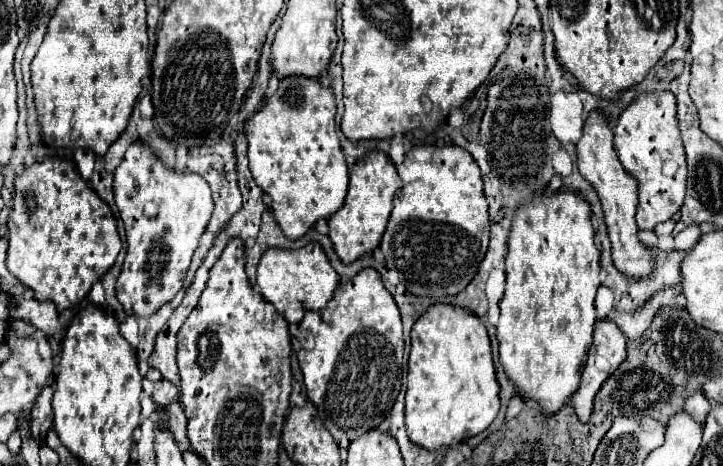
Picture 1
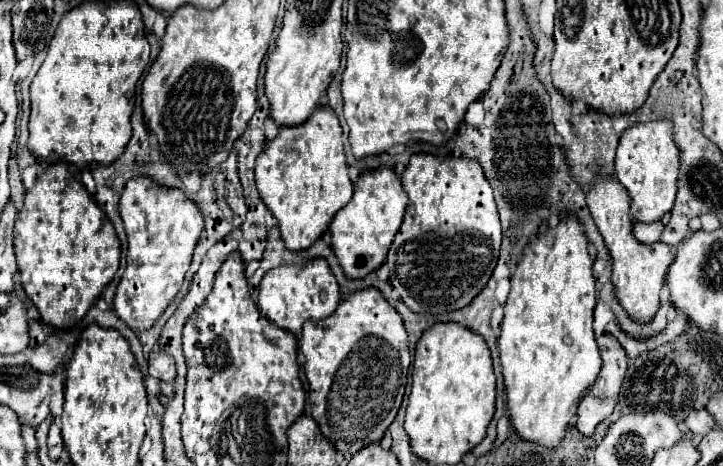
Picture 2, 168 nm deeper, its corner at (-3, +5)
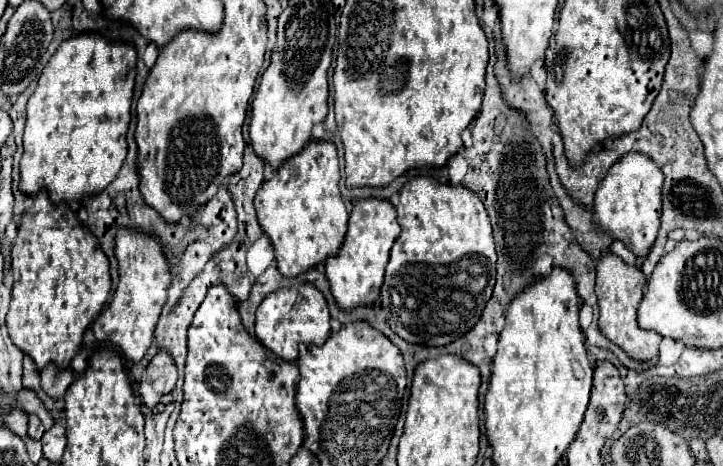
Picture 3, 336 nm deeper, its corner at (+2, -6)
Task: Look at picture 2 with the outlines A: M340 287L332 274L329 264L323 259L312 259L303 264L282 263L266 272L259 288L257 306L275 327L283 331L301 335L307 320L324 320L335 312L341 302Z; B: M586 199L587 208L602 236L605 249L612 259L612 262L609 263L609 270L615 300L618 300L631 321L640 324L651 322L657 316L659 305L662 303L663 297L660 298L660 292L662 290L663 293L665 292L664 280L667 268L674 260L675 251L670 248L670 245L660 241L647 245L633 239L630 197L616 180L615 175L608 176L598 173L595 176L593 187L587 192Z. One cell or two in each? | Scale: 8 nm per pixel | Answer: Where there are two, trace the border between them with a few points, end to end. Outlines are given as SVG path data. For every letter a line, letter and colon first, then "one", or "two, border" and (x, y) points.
A: one
B: one

